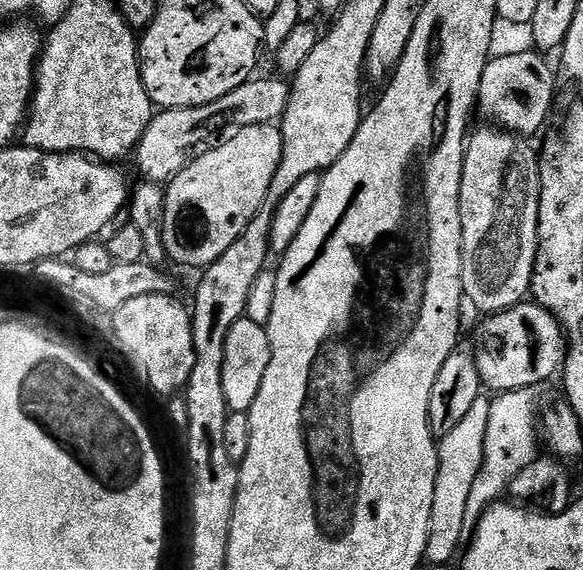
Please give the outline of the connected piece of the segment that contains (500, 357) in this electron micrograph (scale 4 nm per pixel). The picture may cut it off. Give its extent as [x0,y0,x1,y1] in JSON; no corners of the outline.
[472,300,566,392]

